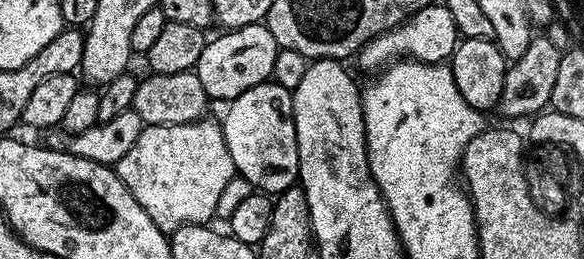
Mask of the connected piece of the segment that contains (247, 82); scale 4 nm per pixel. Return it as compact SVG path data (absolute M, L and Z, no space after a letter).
M250 23L244 27L232 27L224 30L223 35L208 38L205 49L201 49L201 57L197 61L194 72L201 79L208 100L223 99L230 101L241 97L245 89L253 89L253 85L261 85L272 78L275 62L281 56L281 49L263 23Z

